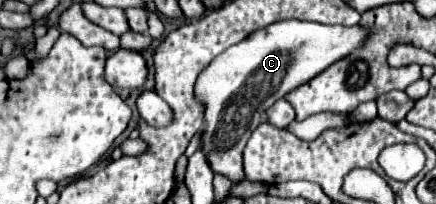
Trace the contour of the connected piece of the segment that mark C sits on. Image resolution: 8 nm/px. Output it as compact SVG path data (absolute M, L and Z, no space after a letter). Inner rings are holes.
M280 20L266 28L260 28L252 32L242 42L234 44L220 56L216 56L208 68L202 70L202 74L196 80L194 96L204 106L204 128L200 134L200 150L206 154L206 160L214 174L226 176L230 182L238 184L244 176L244 164L242 164L242 152L256 130L256 126L266 118L266 110L278 100L284 98L286 92L302 86L304 82L312 80L316 74L326 70L330 64L338 62L366 40L366 30L360 26L322 26L318 22L302 22L302 20Z

